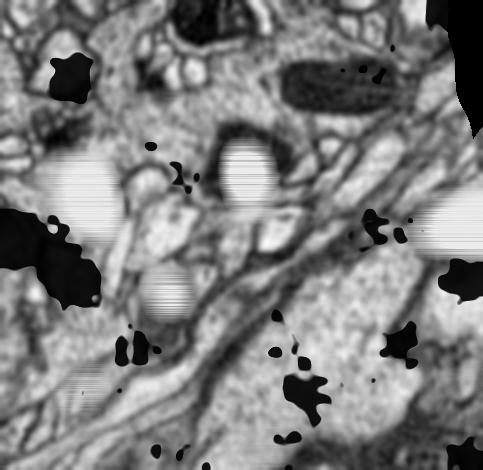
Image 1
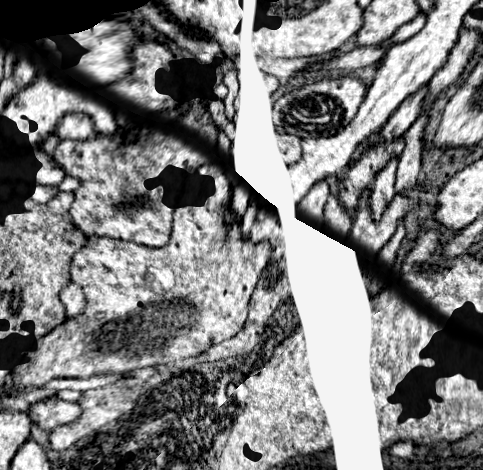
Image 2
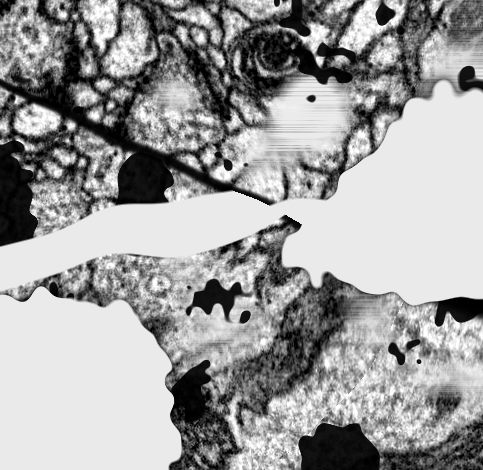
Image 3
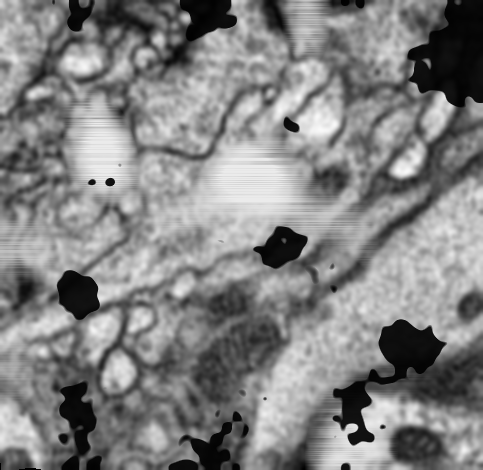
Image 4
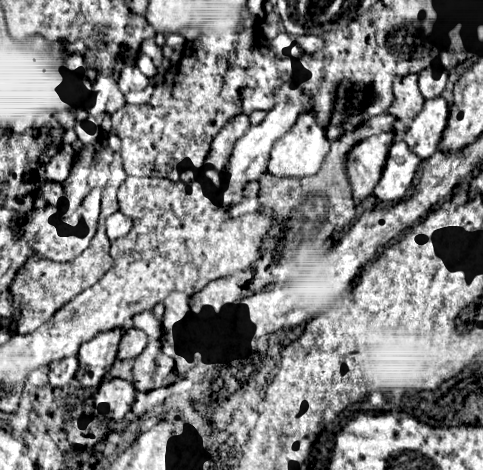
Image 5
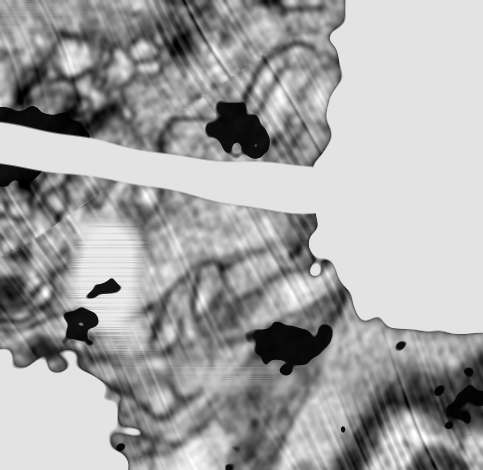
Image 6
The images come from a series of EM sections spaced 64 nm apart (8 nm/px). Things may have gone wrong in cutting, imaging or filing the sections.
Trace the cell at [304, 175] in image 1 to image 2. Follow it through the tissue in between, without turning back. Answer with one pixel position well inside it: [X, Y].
[383, 193]

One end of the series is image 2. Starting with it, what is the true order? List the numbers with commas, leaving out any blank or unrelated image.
2, 3, 4, 5, 6, 1

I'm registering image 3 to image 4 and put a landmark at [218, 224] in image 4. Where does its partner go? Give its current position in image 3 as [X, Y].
[172, 317]

